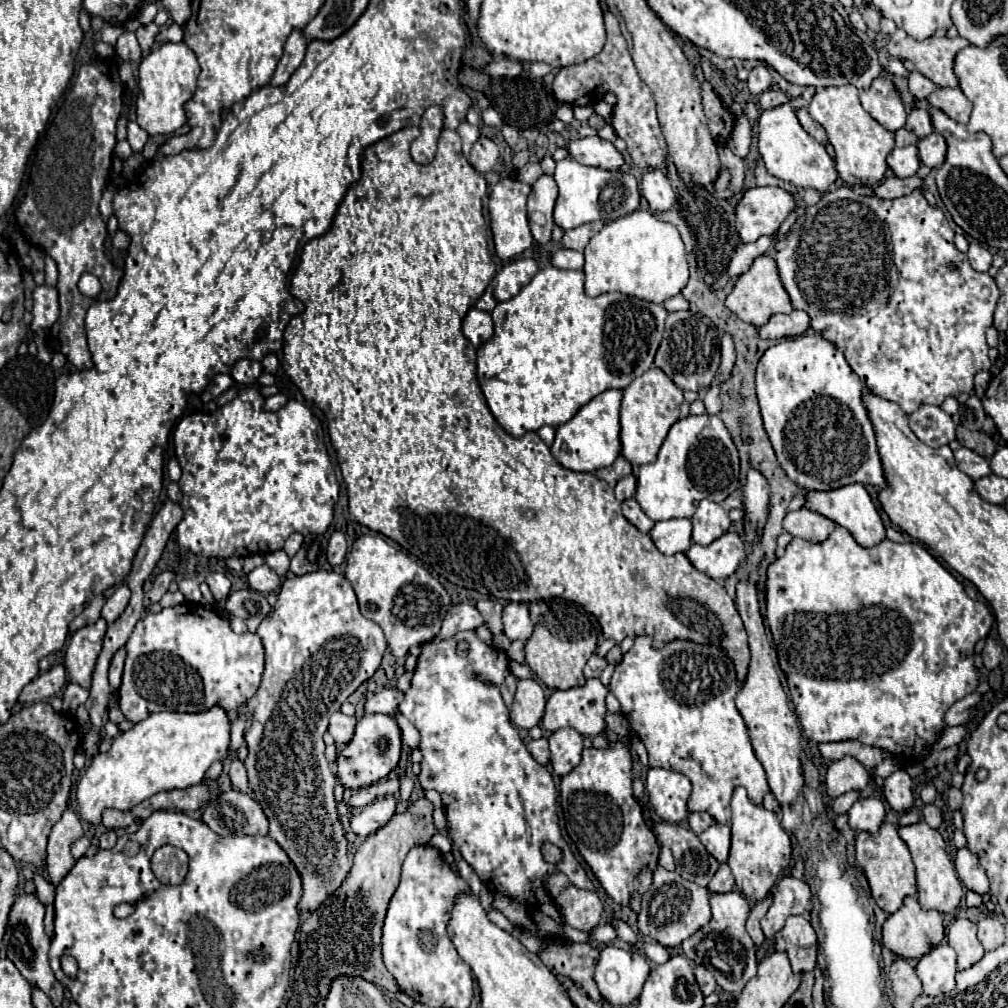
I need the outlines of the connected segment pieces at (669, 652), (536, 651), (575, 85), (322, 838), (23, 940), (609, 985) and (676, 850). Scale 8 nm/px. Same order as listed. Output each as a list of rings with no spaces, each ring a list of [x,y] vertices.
[[[647,635],[635,637],[635,645],[615,667],[609,691],[619,699],[631,729],[647,747],[649,767],[671,769],[691,779],[693,793],[687,803],[689,811],[707,811],[717,823],[729,823],[729,799],[737,785],[743,785],[749,793],[749,799],[761,805],[763,795],[769,791],[767,775],[753,751],[743,717],[735,707],[739,681],[731,657],[721,647],[675,639],[661,649],[655,649],[653,639]]]
[[[573,605],[573,607],[577,607],[577,613],[571,611],[571,629],[565,623],[565,629],[559,635],[553,635],[549,627],[541,621],[535,625],[533,635],[525,643],[525,663],[547,687],[553,689],[583,687],[585,685],[583,665],[597,649],[597,631],[593,625],[593,617],[581,605]]]
[[[605,11],[605,27],[607,27],[607,43],[605,43],[603,51],[581,65],[563,67],[551,85],[553,95],[557,101],[573,105],[573,107],[575,105],[595,105],[607,93],[617,95],[617,105],[613,107],[611,125],[613,125],[615,133],[627,143],[627,151],[629,151],[633,163],[641,169],[661,167],[665,161],[665,155],[667,155],[667,145],[665,145],[665,137],[663,137],[659,121],[657,121],[655,101],[651,99],[651,91],[639,79],[637,69],[629,57],[627,43],[621,35],[619,21],[609,11]]]
[[[315,571],[307,575],[289,575],[283,583],[277,603],[269,615],[261,621],[257,635],[265,647],[265,673],[257,691],[257,709],[253,713],[253,725],[245,733],[249,757],[245,759],[249,785],[255,791],[255,799],[263,807],[269,819],[269,837],[273,837],[291,857],[303,879],[303,897],[299,911],[317,909],[347,877],[351,863],[347,859],[347,839],[339,823],[339,813],[333,797],[337,783],[331,765],[325,759],[323,733],[329,725],[329,715],[339,711],[347,697],[377,671],[381,657],[387,649],[383,631],[377,623],[365,619],[359,613],[357,597],[351,583],[335,571]]]
[[[29,891],[19,893],[11,907],[11,913],[9,913],[7,931],[3,937],[3,949],[5,949],[7,959],[11,959],[15,963],[15,967],[21,971],[21,975],[33,987],[45,991],[45,995],[49,995],[49,999],[53,999],[53,1005],[59,1007],[63,1001],[63,987],[55,979],[55,975],[49,967],[49,961],[47,961],[47,951],[49,951],[51,939],[43,931],[43,917],[45,917],[45,905],[39,901],[39,897]]]
[[[609,945],[601,951],[595,983],[611,1005],[629,1005],[637,999],[649,971],[651,967],[643,953]]]
[[[655,819],[651,823],[653,823],[653,833],[657,835],[657,841],[661,845],[671,847],[677,873],[683,879],[689,879],[701,887],[707,887],[715,871],[719,869],[719,861],[711,853],[707,853],[699,837],[689,827],[683,827],[683,825],[671,825]]]

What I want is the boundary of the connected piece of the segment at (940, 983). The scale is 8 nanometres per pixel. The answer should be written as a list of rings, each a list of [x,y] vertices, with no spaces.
[[[947,943],[933,947],[919,959],[915,971],[925,995],[943,995],[955,989],[956,959],[955,951]]]

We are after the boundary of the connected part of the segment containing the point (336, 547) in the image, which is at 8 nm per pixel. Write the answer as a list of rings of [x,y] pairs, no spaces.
[[[335,531],[329,539],[329,549],[327,549],[327,561],[331,563],[331,567],[335,565],[341,565],[345,561],[345,555],[347,555],[347,541],[345,537]]]

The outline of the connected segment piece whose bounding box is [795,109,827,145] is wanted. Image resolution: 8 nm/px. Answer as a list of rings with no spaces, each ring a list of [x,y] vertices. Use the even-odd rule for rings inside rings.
[[[797,109],[795,113],[797,113],[797,119],[799,119],[801,127],[803,127],[811,137],[815,137],[819,143],[825,145],[825,143],[827,143],[827,133],[825,133],[825,129],[823,129],[817,121],[813,121],[813,119],[809,117],[807,109]]]

